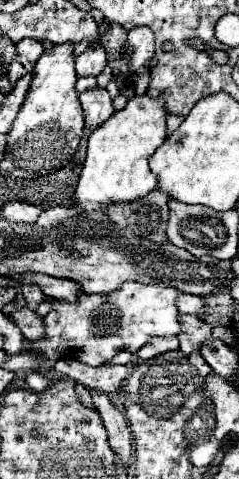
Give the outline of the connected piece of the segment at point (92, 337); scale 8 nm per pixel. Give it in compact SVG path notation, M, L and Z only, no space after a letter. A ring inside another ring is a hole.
M125 282L121 290L107 296L81 294L79 304L55 300L53 310L43 318L47 326L47 336L39 342L31 342L29 346L33 352L39 352L49 360L75 356L83 364L99 366L111 360L121 350L137 352L153 336L181 334L179 308L175 304L179 294L179 290L173 290L169 286Z

